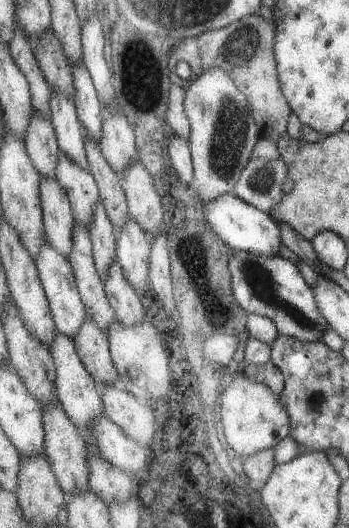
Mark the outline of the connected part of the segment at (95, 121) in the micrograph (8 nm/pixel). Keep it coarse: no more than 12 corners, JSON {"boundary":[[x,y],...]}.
{"boundary":[[84,62],[73,66],[86,138],[101,144],[105,112]]}

